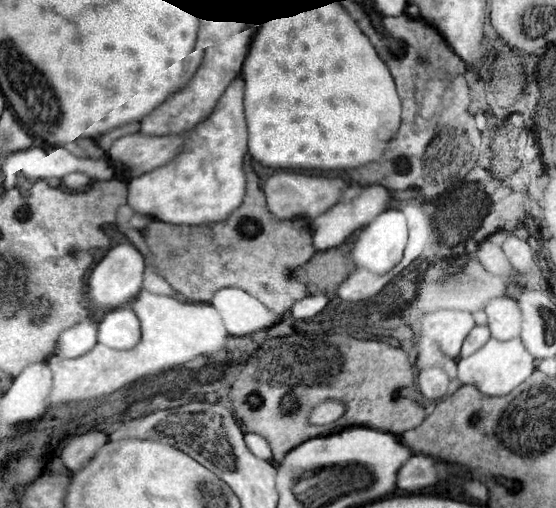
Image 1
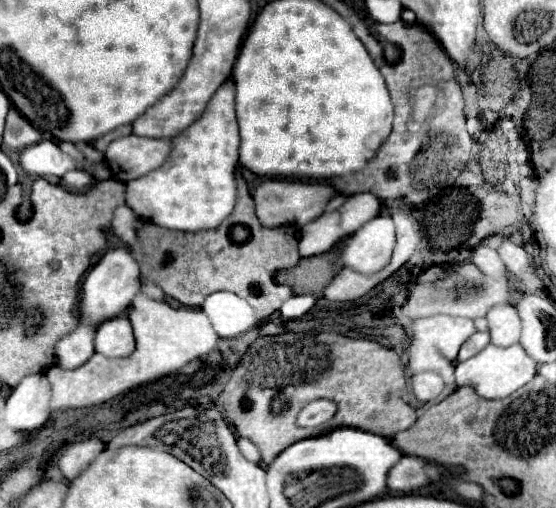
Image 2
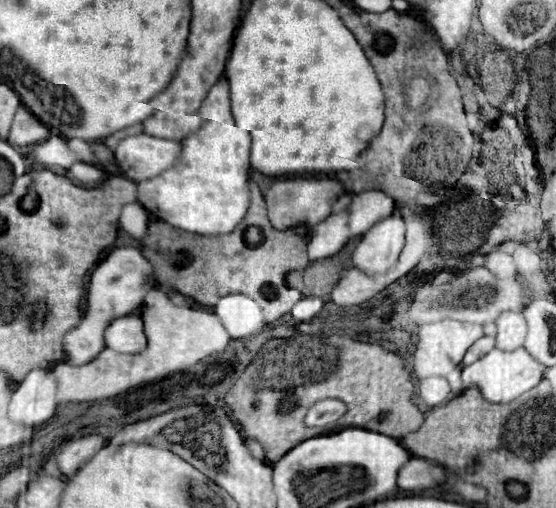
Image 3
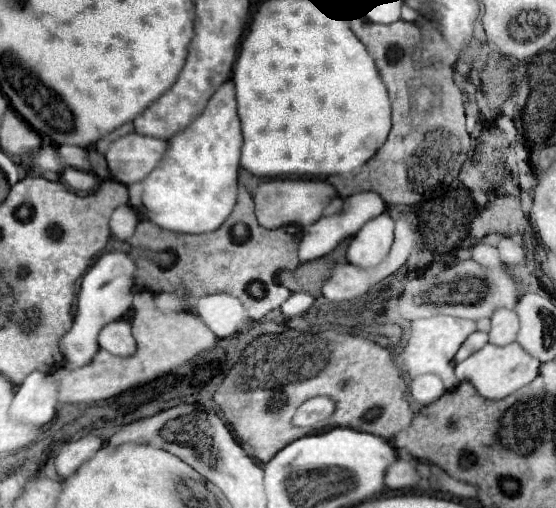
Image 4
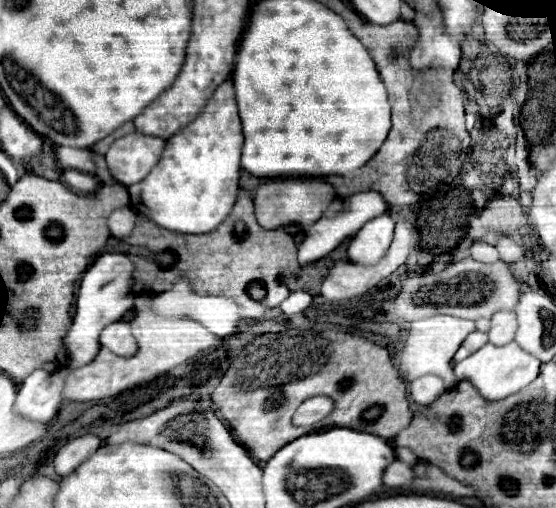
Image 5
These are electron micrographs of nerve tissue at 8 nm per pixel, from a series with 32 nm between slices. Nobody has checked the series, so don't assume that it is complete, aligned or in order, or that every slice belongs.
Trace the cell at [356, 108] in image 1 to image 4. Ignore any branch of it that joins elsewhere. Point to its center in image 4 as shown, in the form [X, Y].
[311, 103]

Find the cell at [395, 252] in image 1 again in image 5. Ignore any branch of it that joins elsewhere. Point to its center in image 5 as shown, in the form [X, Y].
[369, 247]

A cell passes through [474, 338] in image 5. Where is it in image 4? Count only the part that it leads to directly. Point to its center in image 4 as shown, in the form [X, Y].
[471, 346]

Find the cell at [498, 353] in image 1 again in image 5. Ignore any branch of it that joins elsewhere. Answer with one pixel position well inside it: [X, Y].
[495, 371]

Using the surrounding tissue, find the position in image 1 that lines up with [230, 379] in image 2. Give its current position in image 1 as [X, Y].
[238, 376]

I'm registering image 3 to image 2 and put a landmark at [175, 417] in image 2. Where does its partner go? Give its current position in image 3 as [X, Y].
[181, 416]

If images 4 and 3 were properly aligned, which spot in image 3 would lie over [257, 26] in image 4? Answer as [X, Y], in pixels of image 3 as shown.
[248, 21]

